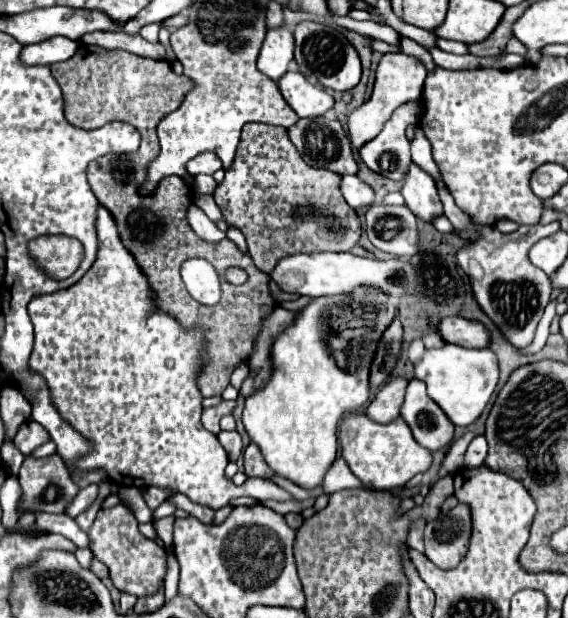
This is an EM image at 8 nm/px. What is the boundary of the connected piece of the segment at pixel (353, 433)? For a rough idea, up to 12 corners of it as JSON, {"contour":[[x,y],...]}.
{"contour":[[398,416],[340,422],[342,458],[372,490],[396,490],[432,464]]}

